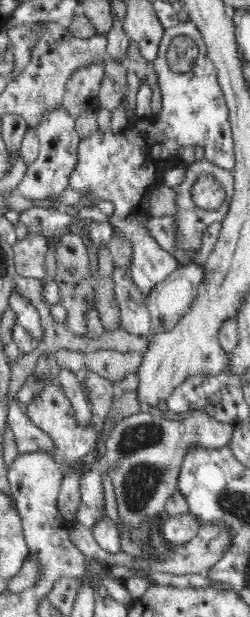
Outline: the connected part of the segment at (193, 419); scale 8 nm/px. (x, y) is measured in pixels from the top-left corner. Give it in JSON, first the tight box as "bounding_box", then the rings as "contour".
{"bounding_box":[104,409,234,529],"contour":[[[189,409],[180,419],[165,419],[159,413],[138,412],[119,421],[105,441],[104,459],[115,487],[118,515],[128,529],[138,529],[144,519],[164,514],[165,504],[176,493],[185,449],[192,444],[223,448],[231,443],[234,426],[214,420],[206,410]]]}

